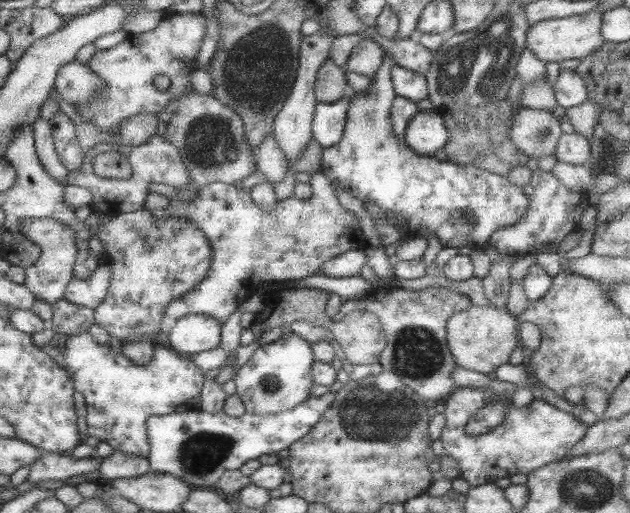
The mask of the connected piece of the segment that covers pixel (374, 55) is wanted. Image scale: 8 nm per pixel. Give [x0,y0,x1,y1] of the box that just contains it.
[343,38,385,77]

